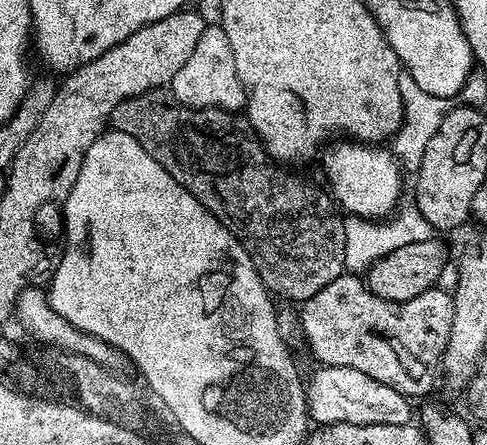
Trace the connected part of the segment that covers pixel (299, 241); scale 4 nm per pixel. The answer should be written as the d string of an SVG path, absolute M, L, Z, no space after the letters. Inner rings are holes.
M152 90L140 96L129 98L125 102L117 105L113 110L109 124L114 131L129 134L129 138L137 138L137 142L141 142L141 146L154 160L161 162L161 166L165 166L165 170L169 170L169 174L173 174L173 178L177 178L177 182L185 186L185 190L192 192L243 243L244 250L249 254L249 258L253 262L253 266L257 270L257 274L268 292L277 296L278 294L284 296L287 300L302 302L313 298L313 294L317 294L317 290L329 286L329 282L333 282L338 276L344 275L346 262L344 217L337 211L337 205L334 199L326 191L323 191L324 193L318 192L313 185L306 184L301 177L294 176L291 172L286 172L283 169L286 167L280 166L276 161L272 160L270 154L264 148L263 143L251 131L250 124L247 123L242 115L226 112L220 108L186 108L184 104L180 104L171 95L170 91Z

